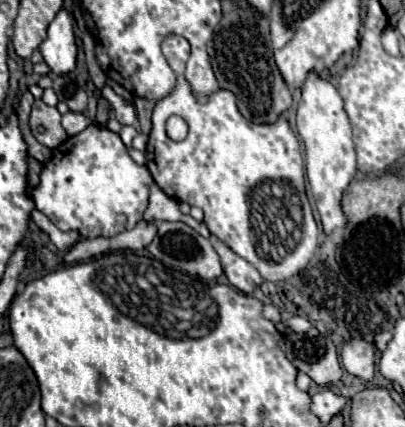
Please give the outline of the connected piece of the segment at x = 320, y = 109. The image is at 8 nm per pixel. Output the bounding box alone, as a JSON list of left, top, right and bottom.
[297,73,357,235]

